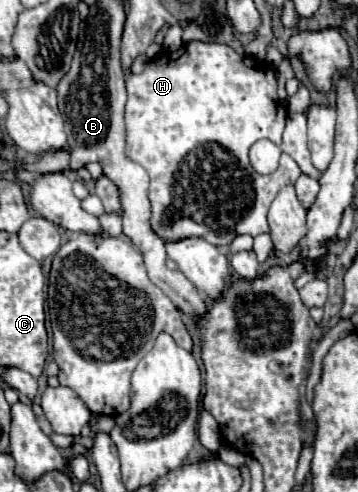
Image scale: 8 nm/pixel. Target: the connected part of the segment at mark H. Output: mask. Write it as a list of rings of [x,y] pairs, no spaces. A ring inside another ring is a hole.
[[[191,41],[187,45],[183,45],[177,51],[163,51],[159,53],[155,59],[151,59],[145,69],[135,75],[131,73],[127,79],[127,105],[125,105],[125,125],[127,125],[127,153],[129,159],[137,161],[139,165],[145,167],[145,171],[149,173],[151,185],[149,185],[149,201],[151,201],[151,225],[153,231],[163,239],[163,241],[175,241],[181,237],[203,237],[205,241],[209,241],[211,245],[229,245],[233,241],[233,233],[241,235],[247,233],[251,237],[261,235],[261,233],[269,233],[269,225],[267,225],[267,213],[269,207],[273,203],[273,199],[277,197],[279,189],[293,185],[297,181],[297,177],[301,175],[299,165],[287,155],[281,153],[281,161],[279,167],[269,173],[269,175],[259,175],[253,171],[253,167],[249,165],[249,147],[259,141],[259,139],[269,139],[275,145],[281,145],[281,133],[285,127],[285,119],[287,119],[287,109],[285,103],[279,99],[277,95],[277,81],[275,81],[275,69],[265,63],[265,61],[257,61],[255,57],[249,55],[239,55],[233,47],[223,45],[223,43],[203,43],[203,41]]]

